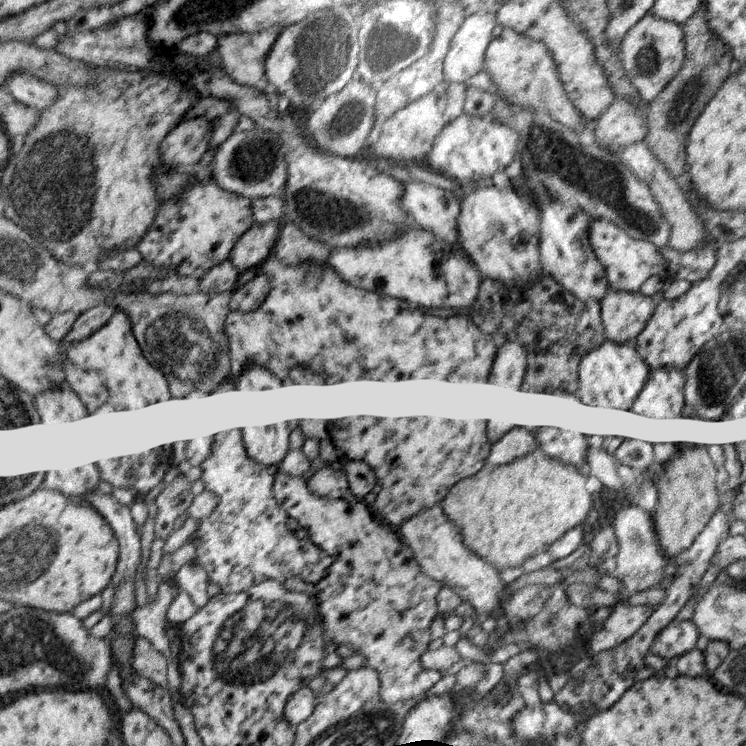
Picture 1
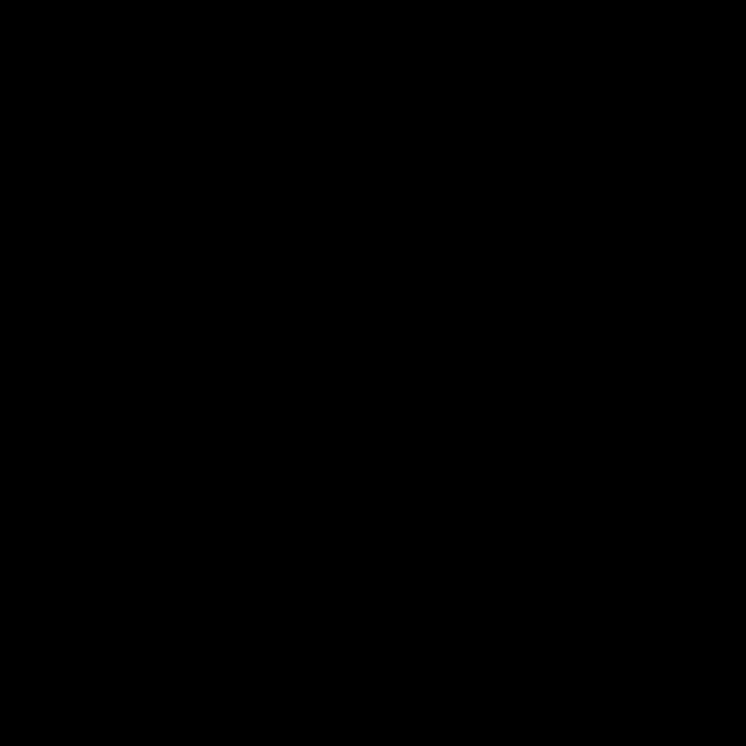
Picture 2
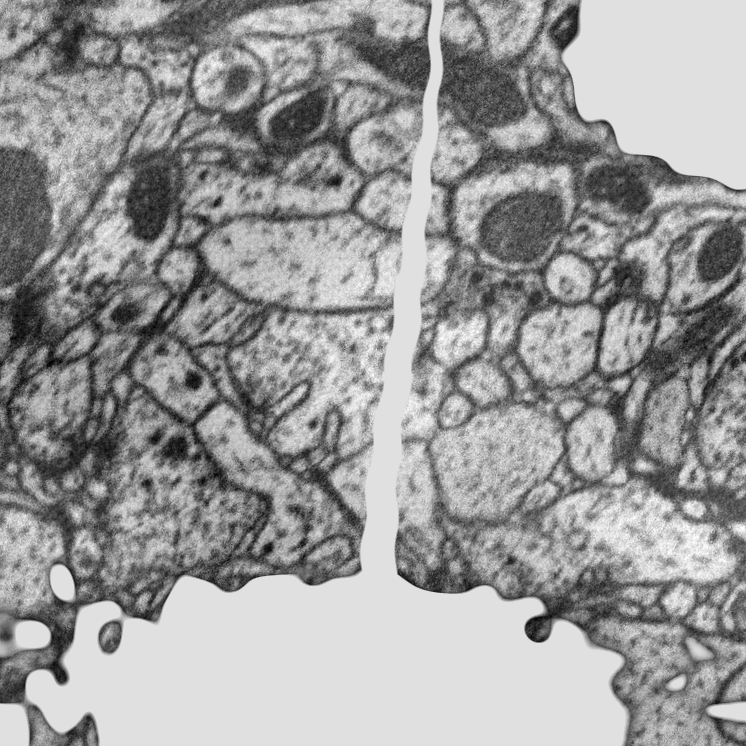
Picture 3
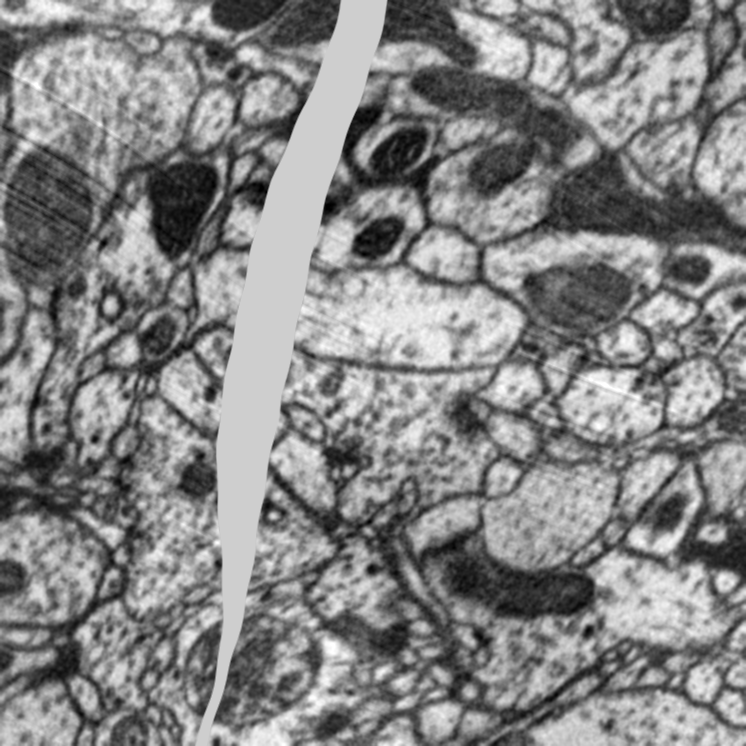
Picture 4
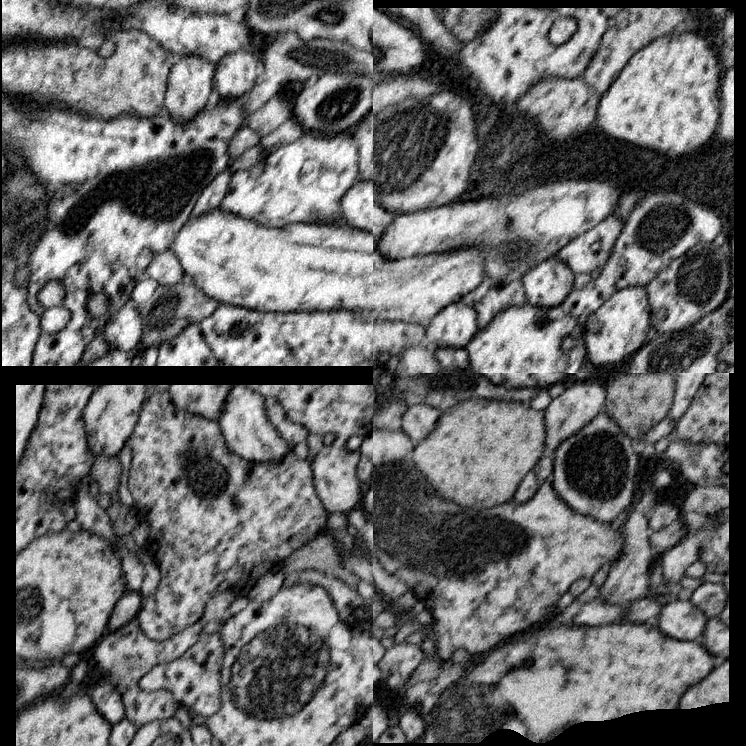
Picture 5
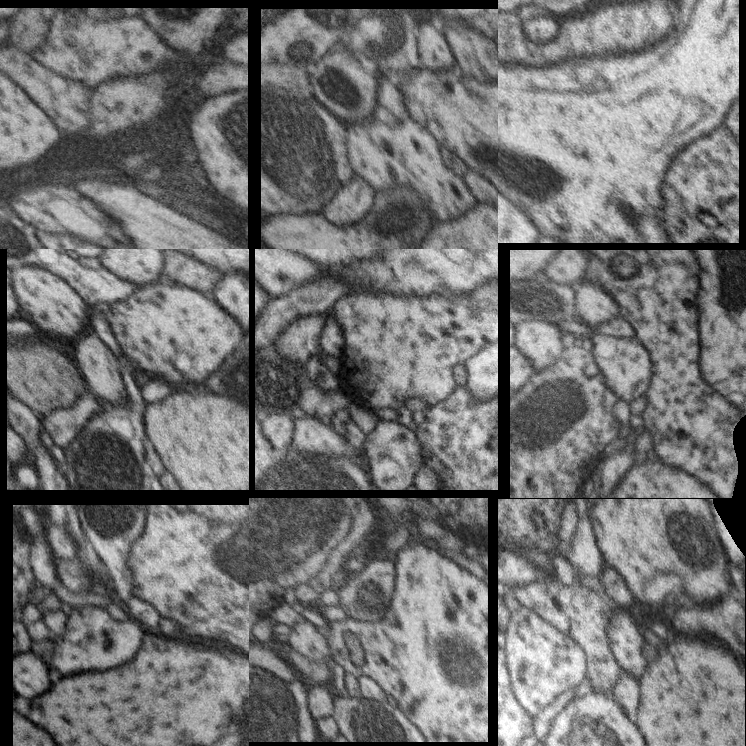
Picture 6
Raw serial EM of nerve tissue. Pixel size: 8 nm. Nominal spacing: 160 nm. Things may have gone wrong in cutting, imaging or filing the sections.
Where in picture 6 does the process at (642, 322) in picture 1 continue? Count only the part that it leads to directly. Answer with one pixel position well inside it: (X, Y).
(132, 257)

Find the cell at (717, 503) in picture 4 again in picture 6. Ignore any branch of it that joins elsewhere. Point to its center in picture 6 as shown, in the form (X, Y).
(40, 377)

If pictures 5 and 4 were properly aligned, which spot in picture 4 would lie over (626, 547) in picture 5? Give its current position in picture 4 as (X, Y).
(673, 607)

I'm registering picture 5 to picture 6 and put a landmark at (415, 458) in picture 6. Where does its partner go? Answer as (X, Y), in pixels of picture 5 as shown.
(316, 484)

